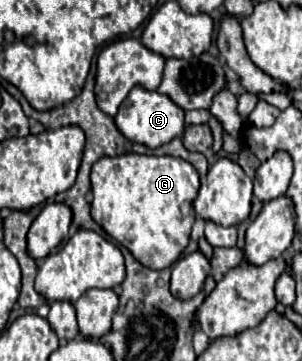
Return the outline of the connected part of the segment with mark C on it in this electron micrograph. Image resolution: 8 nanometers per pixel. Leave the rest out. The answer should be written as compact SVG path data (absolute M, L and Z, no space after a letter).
M135 86L129 92L129 96L123 100L113 120L115 120L117 130L121 130L125 138L137 144L145 144L147 148L159 148L171 142L173 138L179 138L185 130L185 112L177 104L173 104L169 96L159 94L159 92L149 92L141 86Z

